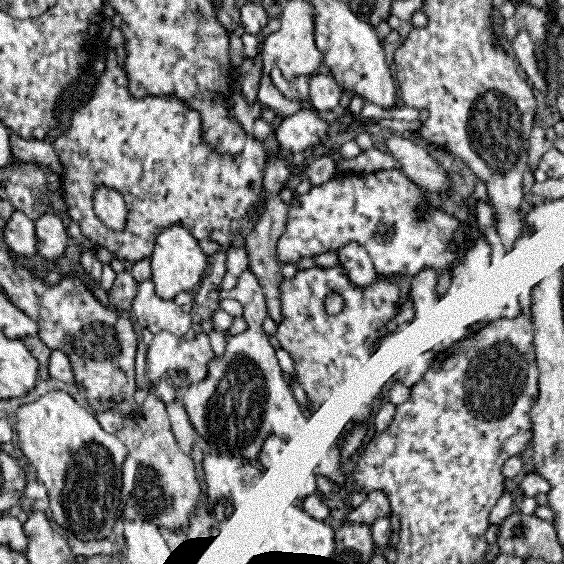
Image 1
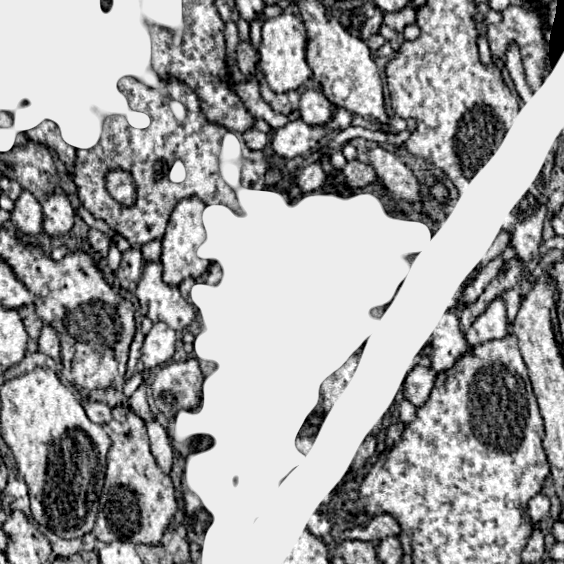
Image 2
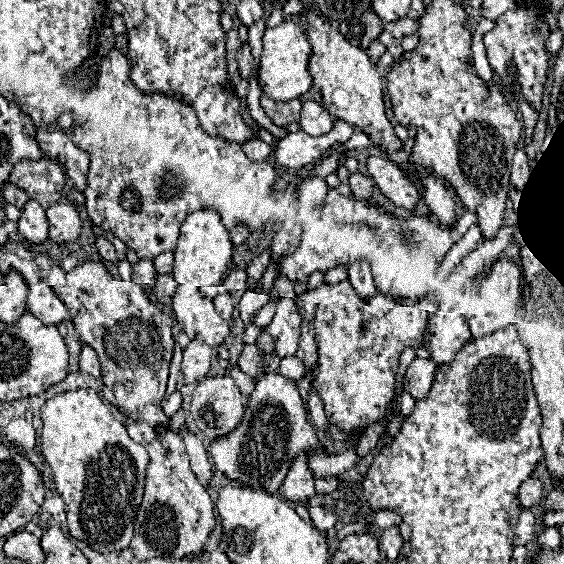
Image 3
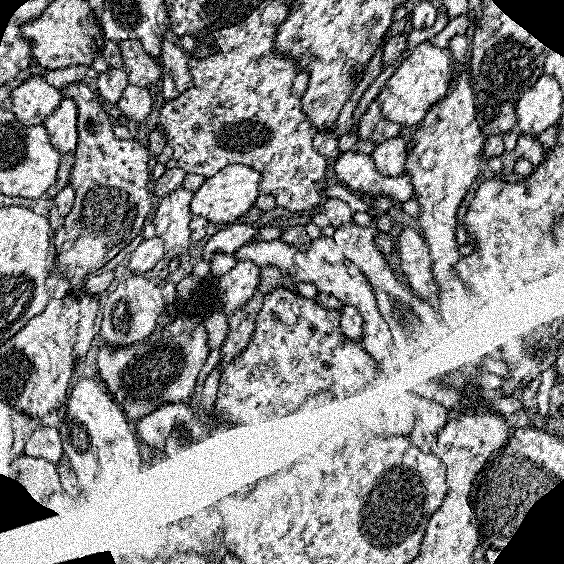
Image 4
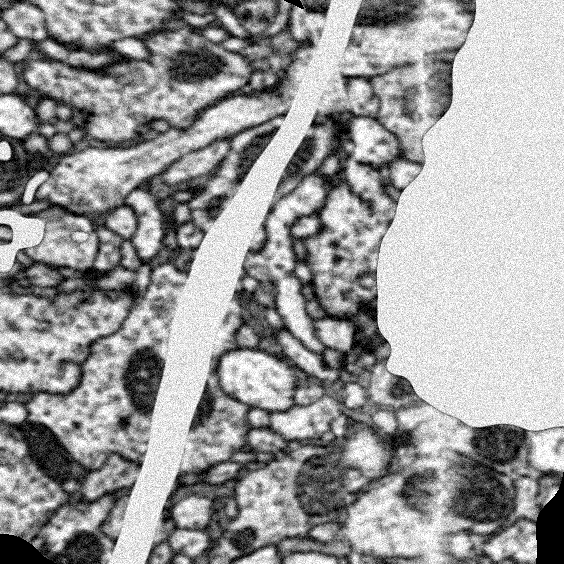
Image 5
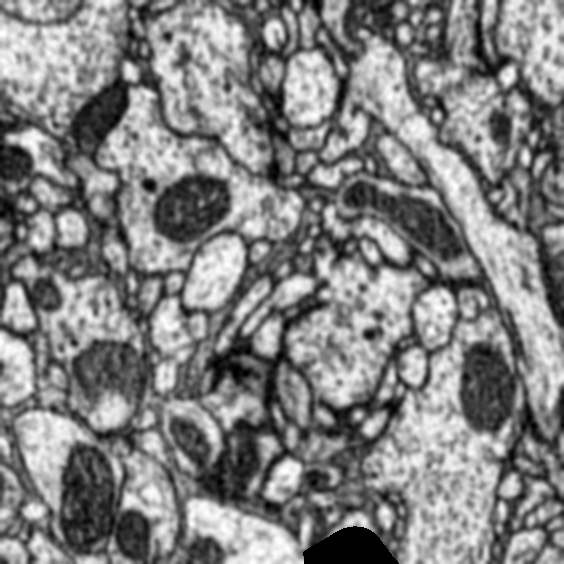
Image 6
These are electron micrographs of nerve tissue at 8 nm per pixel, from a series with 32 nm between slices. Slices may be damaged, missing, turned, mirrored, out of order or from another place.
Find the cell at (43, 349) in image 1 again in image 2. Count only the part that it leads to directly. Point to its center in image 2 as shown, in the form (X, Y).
(34, 324)

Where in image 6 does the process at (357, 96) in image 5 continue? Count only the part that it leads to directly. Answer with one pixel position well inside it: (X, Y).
(473, 299)

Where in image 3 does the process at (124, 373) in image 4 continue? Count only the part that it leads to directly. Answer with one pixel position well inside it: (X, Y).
(275, 430)

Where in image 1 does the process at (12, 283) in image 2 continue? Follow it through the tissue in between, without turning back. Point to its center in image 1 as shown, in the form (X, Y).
(15, 326)

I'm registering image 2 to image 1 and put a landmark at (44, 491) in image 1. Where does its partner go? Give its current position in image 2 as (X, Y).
(24, 489)

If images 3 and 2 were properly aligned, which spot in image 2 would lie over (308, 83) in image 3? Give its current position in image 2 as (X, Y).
(309, 74)

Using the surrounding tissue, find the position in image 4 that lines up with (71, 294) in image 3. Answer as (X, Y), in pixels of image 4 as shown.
(87, 140)

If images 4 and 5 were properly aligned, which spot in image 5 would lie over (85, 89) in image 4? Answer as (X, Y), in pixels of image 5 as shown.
(213, 562)

